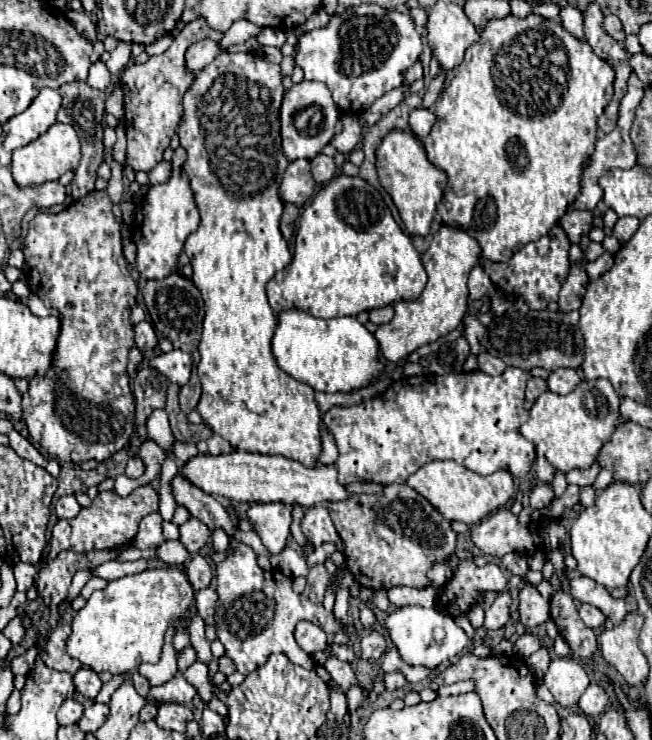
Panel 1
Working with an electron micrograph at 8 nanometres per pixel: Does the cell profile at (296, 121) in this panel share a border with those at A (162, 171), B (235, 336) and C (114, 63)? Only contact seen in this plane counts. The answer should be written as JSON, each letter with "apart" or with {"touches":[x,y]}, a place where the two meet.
{"A":"apart","B":{"touches":[280,128]},"C":"apart"}

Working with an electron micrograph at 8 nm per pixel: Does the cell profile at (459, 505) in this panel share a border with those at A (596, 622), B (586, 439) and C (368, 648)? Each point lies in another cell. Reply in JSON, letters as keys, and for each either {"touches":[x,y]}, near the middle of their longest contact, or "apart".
{"A":"apart","B":"apart","C":"apart"}

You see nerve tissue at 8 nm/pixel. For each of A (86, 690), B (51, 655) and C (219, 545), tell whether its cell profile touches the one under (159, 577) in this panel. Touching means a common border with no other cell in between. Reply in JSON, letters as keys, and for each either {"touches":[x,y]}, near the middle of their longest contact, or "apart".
{"A":{"touches":[91,669]},"B":{"touches":[67,653]},"C":"apart"}

